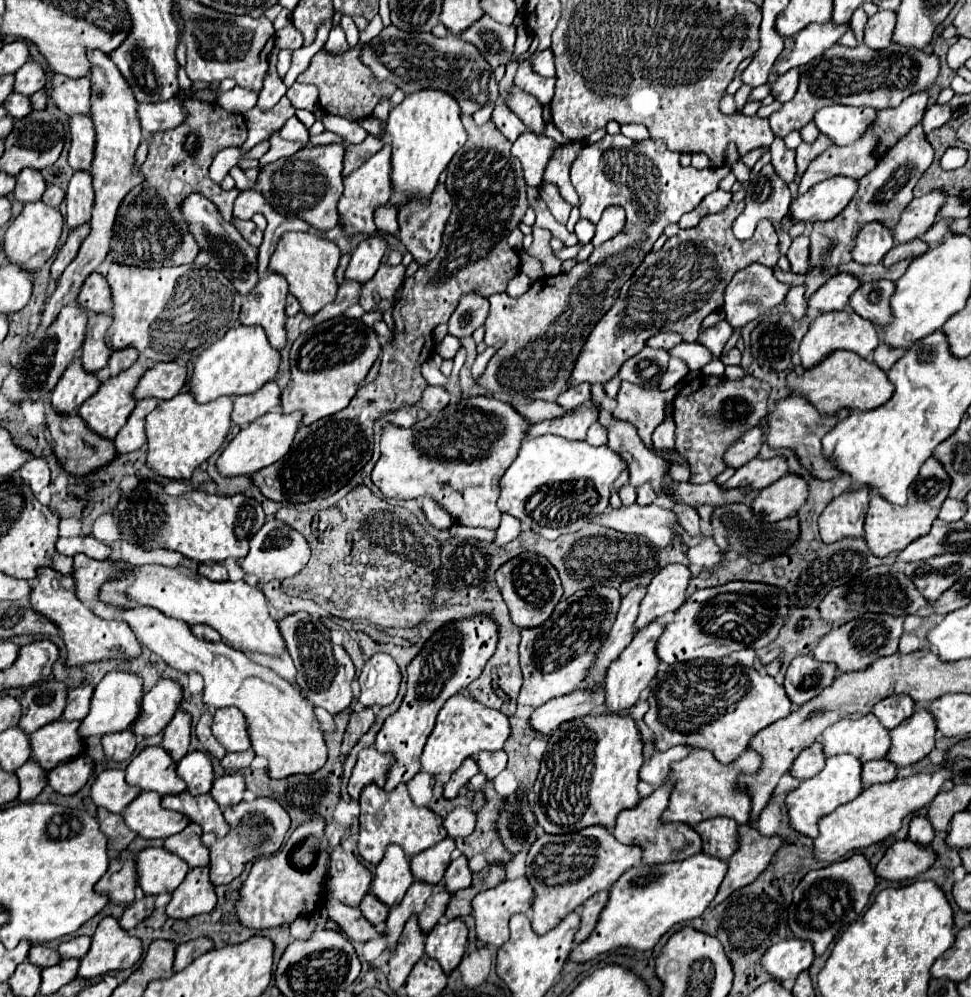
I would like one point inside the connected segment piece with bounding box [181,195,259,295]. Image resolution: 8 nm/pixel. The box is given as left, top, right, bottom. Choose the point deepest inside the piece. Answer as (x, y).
(230, 253)

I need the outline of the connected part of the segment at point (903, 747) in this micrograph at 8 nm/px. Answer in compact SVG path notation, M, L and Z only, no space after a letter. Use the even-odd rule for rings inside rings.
M927 709L913 713L899 727L891 729L891 749L887 759L899 769L915 765L935 747L935 719Z

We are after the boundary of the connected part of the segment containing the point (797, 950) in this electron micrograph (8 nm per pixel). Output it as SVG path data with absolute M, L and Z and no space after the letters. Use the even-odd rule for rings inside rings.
M785 939L773 945L763 955L763 969L777 981L789 981L795 979L801 971L809 969L813 963L813 947L811 943L805 943L803 939Z

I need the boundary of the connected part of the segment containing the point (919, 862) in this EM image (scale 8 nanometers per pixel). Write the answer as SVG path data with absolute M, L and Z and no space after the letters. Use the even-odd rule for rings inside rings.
M909 839L893 843L885 857L879 861L875 867L877 875L889 881L901 881L901 879L911 879L923 871L927 871L933 861L937 859L933 847L929 845L917 845Z

